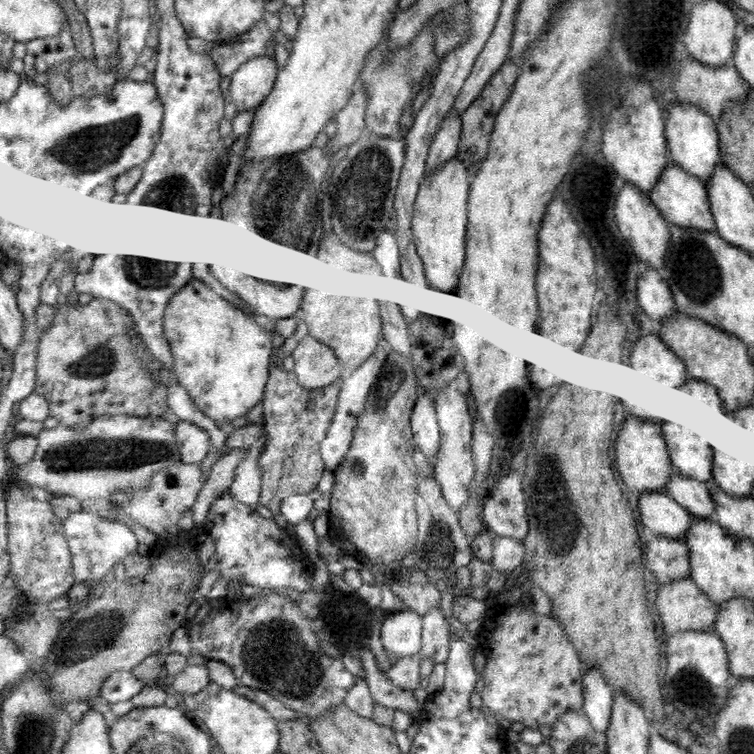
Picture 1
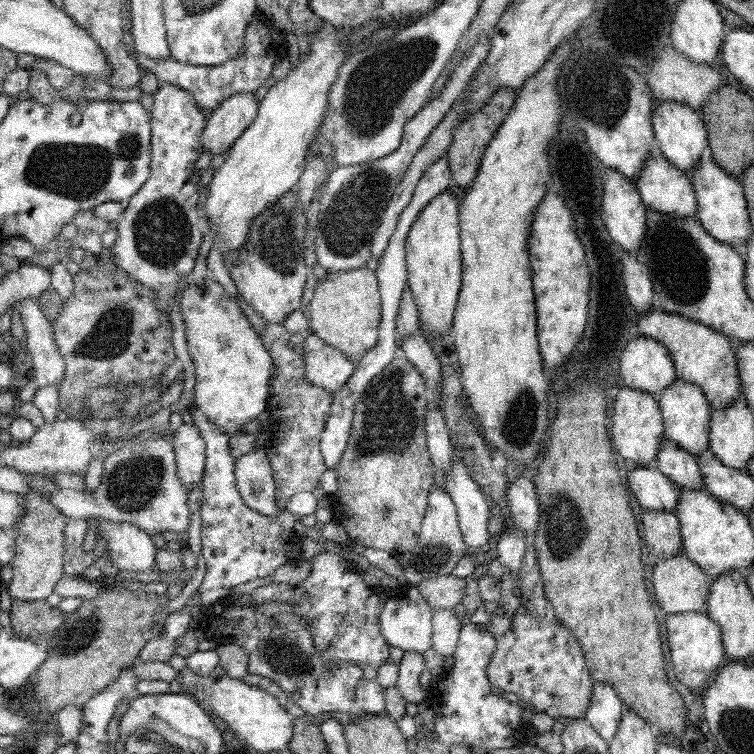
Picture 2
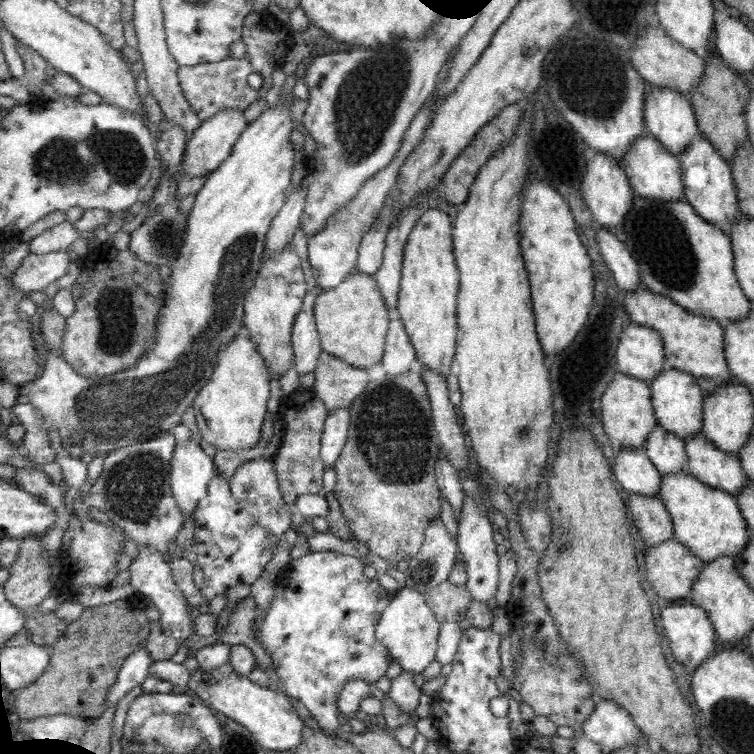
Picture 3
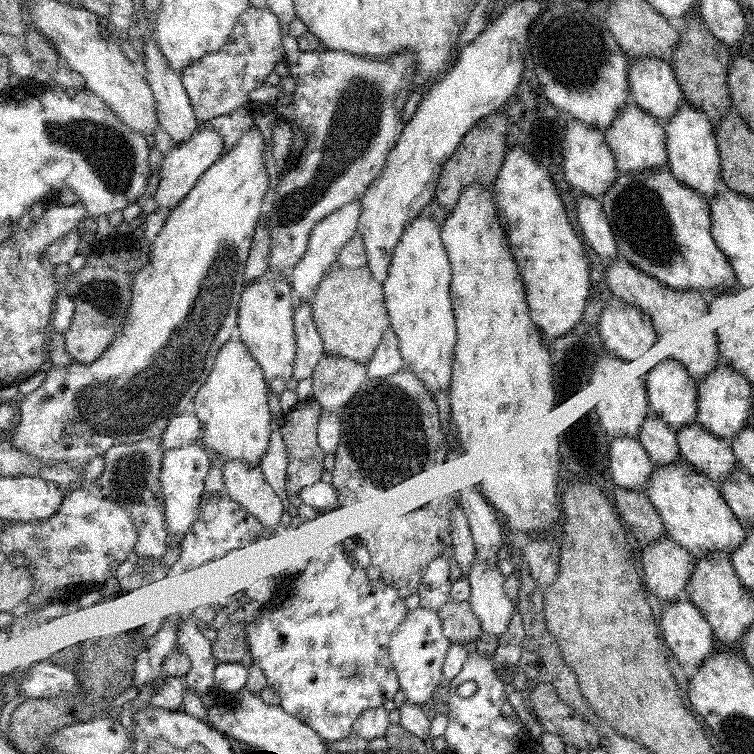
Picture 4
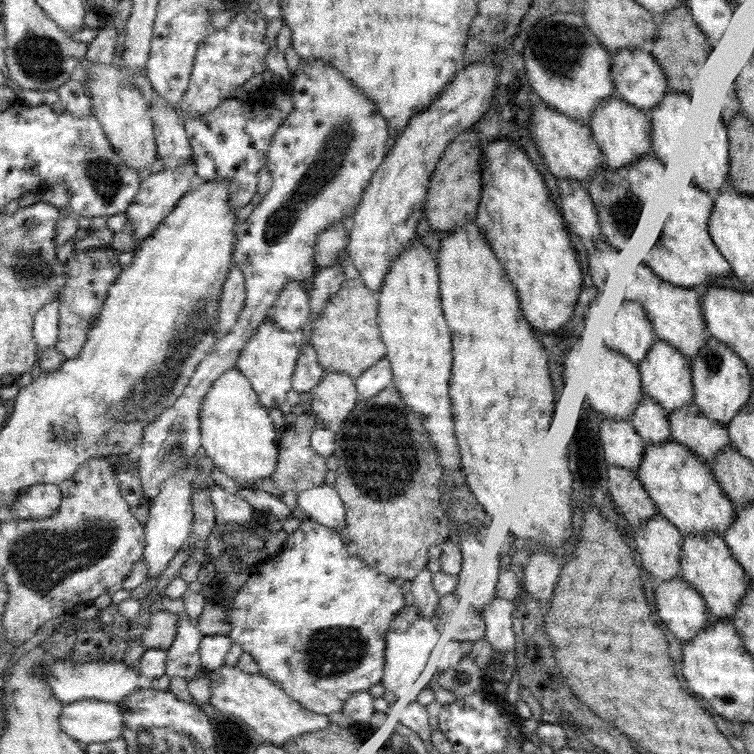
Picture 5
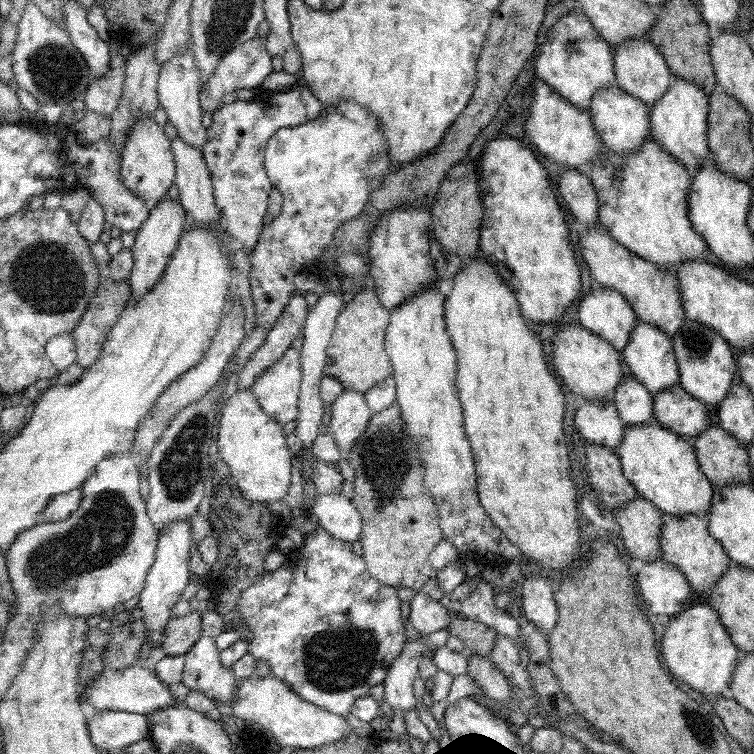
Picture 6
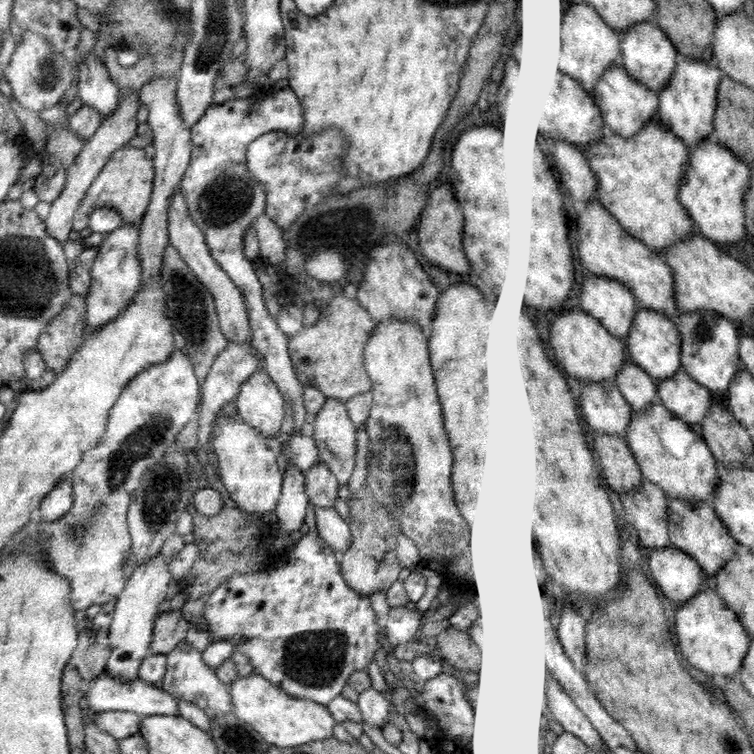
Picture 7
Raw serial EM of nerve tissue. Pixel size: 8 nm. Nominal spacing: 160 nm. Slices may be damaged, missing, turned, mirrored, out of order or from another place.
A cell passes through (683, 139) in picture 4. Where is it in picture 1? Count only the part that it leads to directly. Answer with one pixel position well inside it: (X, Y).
(738, 221)

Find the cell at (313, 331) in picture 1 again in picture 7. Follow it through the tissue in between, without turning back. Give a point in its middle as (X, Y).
(330, 356)

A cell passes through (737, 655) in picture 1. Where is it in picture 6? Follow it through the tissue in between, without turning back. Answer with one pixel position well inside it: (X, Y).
(686, 544)

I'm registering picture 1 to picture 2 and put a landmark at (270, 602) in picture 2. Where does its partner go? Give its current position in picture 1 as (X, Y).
(267, 610)

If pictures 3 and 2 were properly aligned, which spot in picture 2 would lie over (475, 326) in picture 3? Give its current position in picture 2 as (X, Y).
(475, 326)

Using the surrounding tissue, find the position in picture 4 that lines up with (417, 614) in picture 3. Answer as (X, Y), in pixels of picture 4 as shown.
(424, 628)

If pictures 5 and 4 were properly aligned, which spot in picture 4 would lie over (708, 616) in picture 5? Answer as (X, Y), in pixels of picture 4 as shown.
(704, 625)

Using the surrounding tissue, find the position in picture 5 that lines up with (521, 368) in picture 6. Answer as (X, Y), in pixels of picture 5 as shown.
(513, 364)

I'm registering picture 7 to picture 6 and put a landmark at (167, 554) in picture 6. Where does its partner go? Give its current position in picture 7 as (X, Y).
(151, 553)

